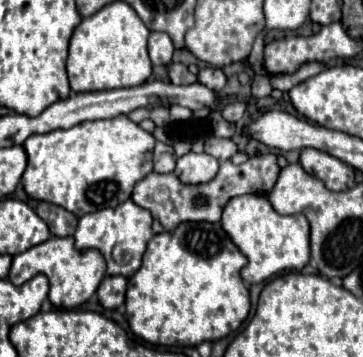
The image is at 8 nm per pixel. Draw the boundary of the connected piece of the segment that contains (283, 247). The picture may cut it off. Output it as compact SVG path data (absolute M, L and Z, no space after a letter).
M262 194L234 196L224 208L222 228L248 258L248 264L242 268L242 278L248 284L260 284L284 270L302 270L310 260L310 226L306 216L278 214Z

